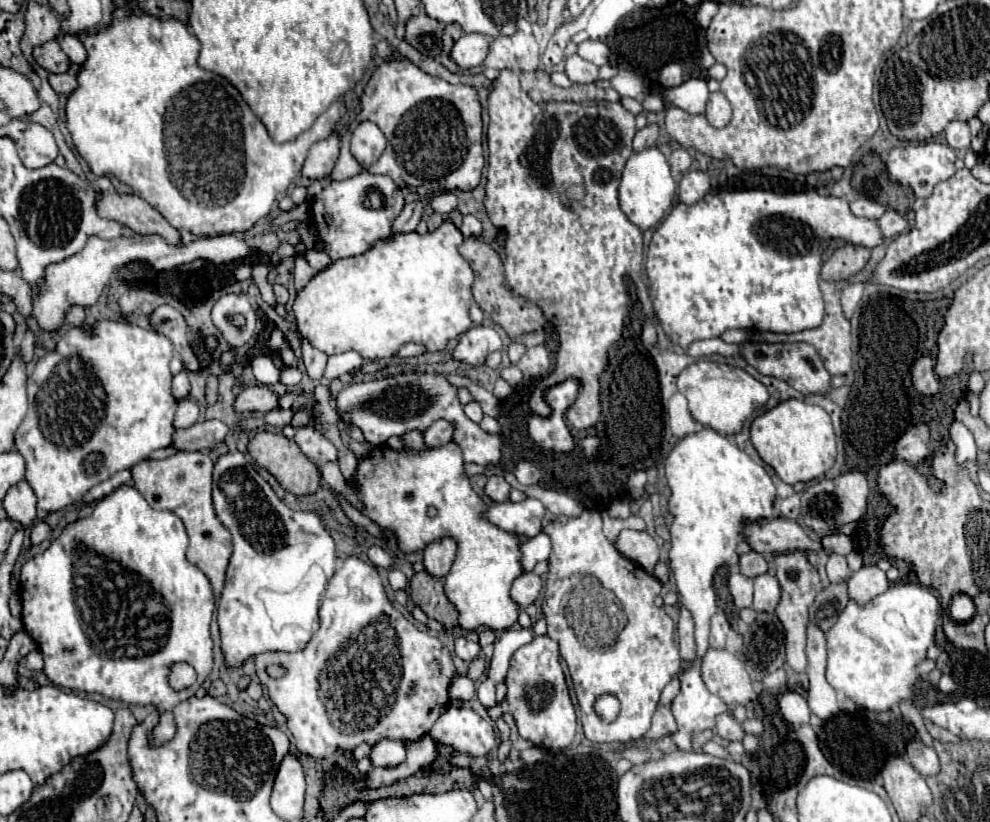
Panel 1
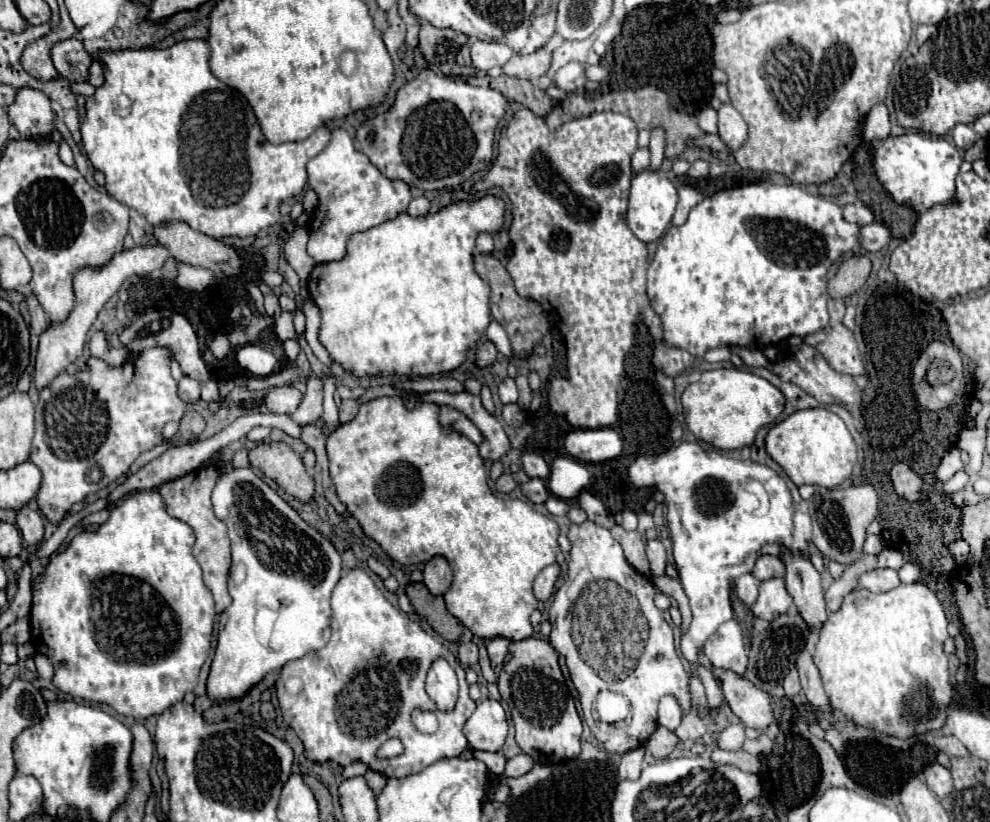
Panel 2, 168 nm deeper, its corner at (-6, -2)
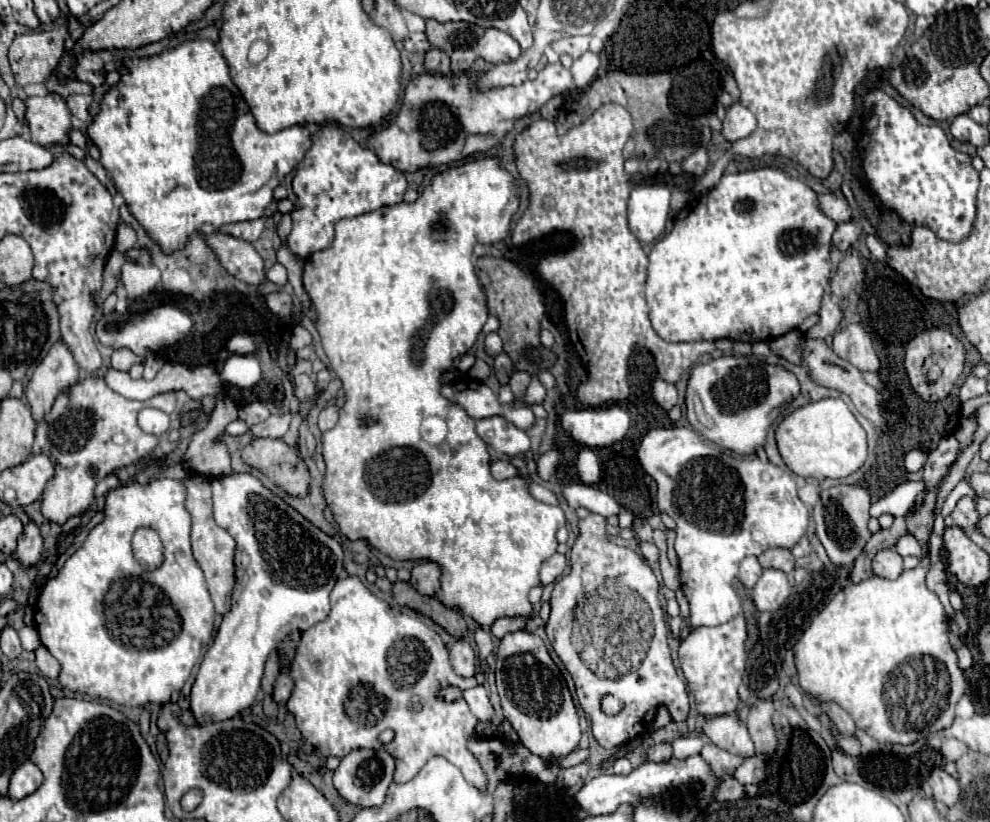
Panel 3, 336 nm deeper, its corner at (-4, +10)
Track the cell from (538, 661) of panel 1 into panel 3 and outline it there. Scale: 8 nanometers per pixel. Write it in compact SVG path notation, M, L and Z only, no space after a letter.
M527 630L505 634L497 650L497 692L503 714L519 734L519 742L533 754L551 760L563 758L581 740L579 716L557 664L551 660L545 642Z

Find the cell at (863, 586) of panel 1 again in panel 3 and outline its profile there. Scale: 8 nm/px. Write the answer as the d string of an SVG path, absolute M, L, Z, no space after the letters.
M895 548L881 550L873 558L873 574L879 578L895 580L903 572L903 560Z

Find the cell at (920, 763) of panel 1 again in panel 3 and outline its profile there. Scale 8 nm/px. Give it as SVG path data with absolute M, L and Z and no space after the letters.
M933 768L929 778L927 778L927 784L931 786L935 800L941 800L947 806L953 806L957 802L957 798L959 798L959 784L943 768Z

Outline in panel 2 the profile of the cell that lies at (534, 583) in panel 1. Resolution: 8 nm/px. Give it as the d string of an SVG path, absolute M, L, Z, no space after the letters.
M551 564L539 572L533 584L533 594L537 600L547 600L553 594L555 582L559 578L559 564Z

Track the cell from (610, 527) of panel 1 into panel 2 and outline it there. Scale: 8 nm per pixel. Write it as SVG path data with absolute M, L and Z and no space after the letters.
M613 526L611 534L623 546L623 552L625 552L625 558L629 560L629 564L635 570L639 570L643 576L651 578L651 568L649 568L649 560L647 560L647 554L645 554L645 540L643 540L643 536L639 532L635 532L635 530L627 532L621 526Z

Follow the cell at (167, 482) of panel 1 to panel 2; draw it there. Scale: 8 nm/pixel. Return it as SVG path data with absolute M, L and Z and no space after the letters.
M203 466L183 478L163 484L159 488L159 494L163 496L167 504L167 512L187 522L195 530L197 542L193 546L193 556L203 570L205 586L209 588L209 592L215 598L215 610L217 614L221 614L231 604L231 596L227 592L227 576L229 576L229 566L231 566L231 544L227 536L227 526L213 514L213 506L211 506L211 492L217 484L217 478L219 478L219 470L215 466Z

